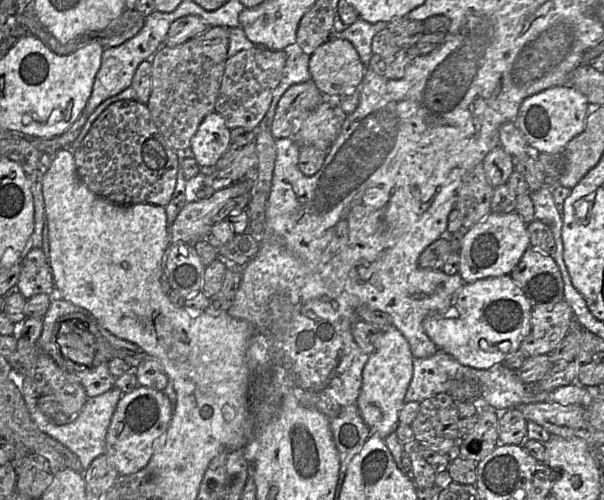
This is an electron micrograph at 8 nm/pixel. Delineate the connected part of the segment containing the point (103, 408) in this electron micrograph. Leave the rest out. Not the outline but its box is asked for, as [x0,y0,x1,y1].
[18,373,123,470]

